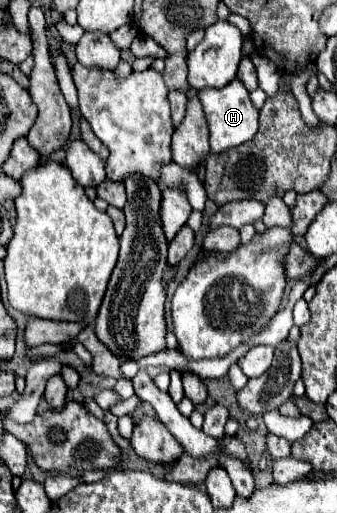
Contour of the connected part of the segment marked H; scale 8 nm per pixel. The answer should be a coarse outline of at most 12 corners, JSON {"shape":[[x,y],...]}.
{"shape":[[236,77],[198,93],[210,153],[242,145],[258,131],[258,109]]}

